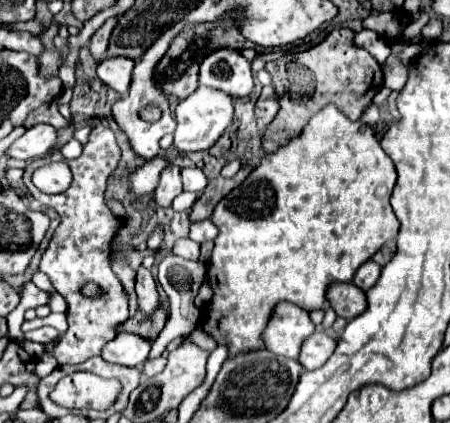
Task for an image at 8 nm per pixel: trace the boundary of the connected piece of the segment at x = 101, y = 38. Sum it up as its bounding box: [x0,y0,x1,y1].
[89,16,117,60]

